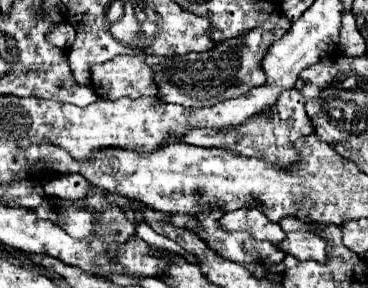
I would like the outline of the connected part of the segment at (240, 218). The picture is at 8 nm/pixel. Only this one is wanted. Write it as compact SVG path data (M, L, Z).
M240 208L234 212L228 212L220 224L228 230L246 230L250 232L254 238L258 240L268 240L272 244L278 244L284 240L284 232L280 228L280 224L270 222L262 212L258 212L258 208Z

